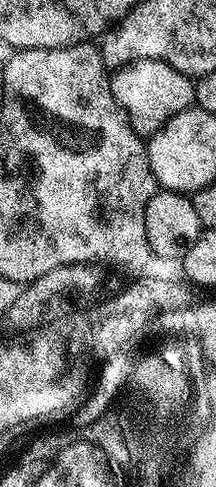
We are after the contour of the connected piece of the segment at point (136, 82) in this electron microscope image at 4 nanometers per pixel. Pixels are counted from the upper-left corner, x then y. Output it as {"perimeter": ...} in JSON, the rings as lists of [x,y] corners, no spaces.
{"perimeter":[[[142,59],[113,70],[110,75],[112,95],[126,112],[132,132],[141,137],[151,137],[173,119],[180,111],[193,106],[193,80],[173,67],[156,59]]]}

